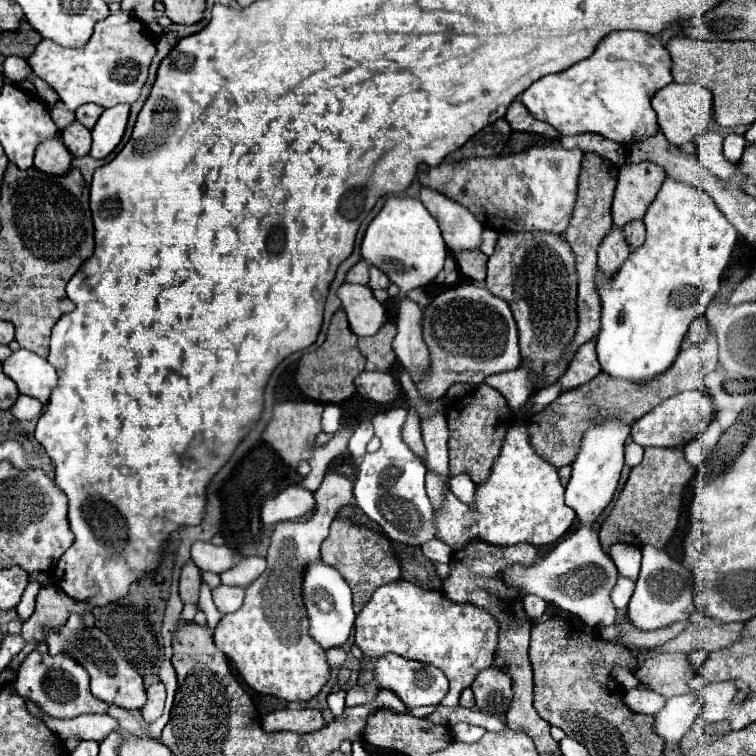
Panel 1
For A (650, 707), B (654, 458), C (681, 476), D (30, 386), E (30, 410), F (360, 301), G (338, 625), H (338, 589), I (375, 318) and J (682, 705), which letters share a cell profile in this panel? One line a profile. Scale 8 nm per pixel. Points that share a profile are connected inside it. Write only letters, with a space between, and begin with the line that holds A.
A
B C
D
E
F I
G H
J

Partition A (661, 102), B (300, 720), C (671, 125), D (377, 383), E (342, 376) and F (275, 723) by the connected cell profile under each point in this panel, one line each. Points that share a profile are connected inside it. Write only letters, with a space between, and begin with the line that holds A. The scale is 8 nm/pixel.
A C
B F
D
E

